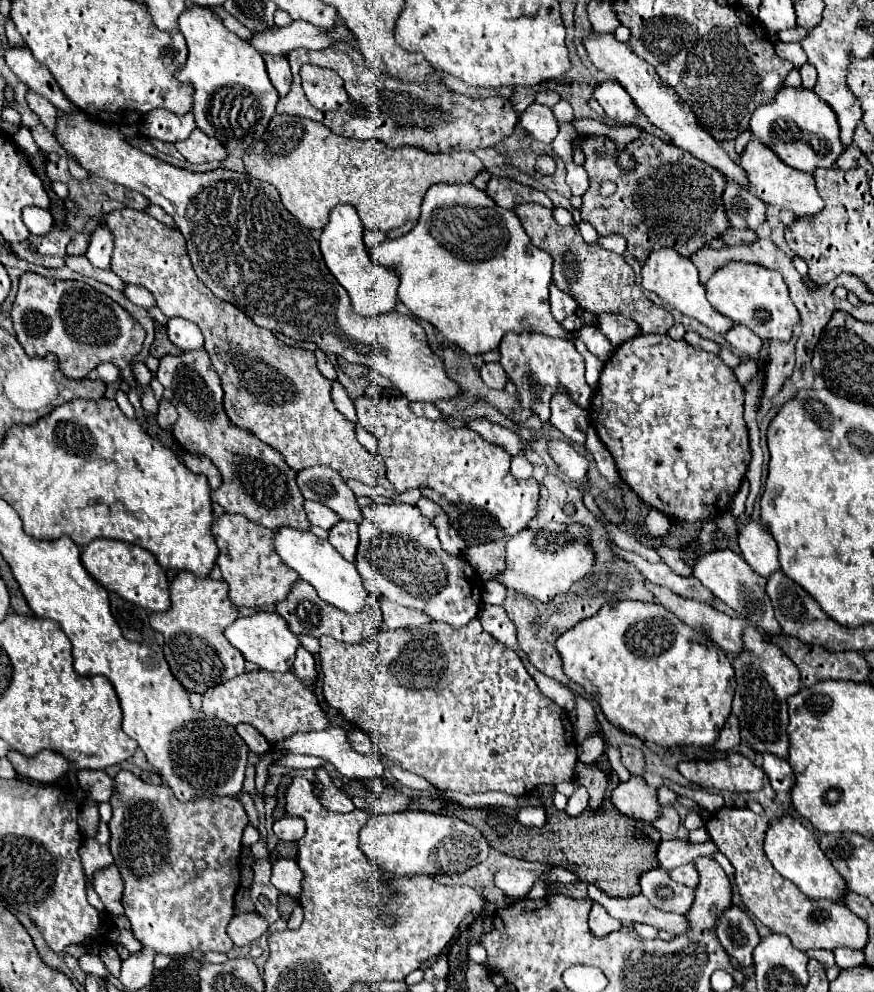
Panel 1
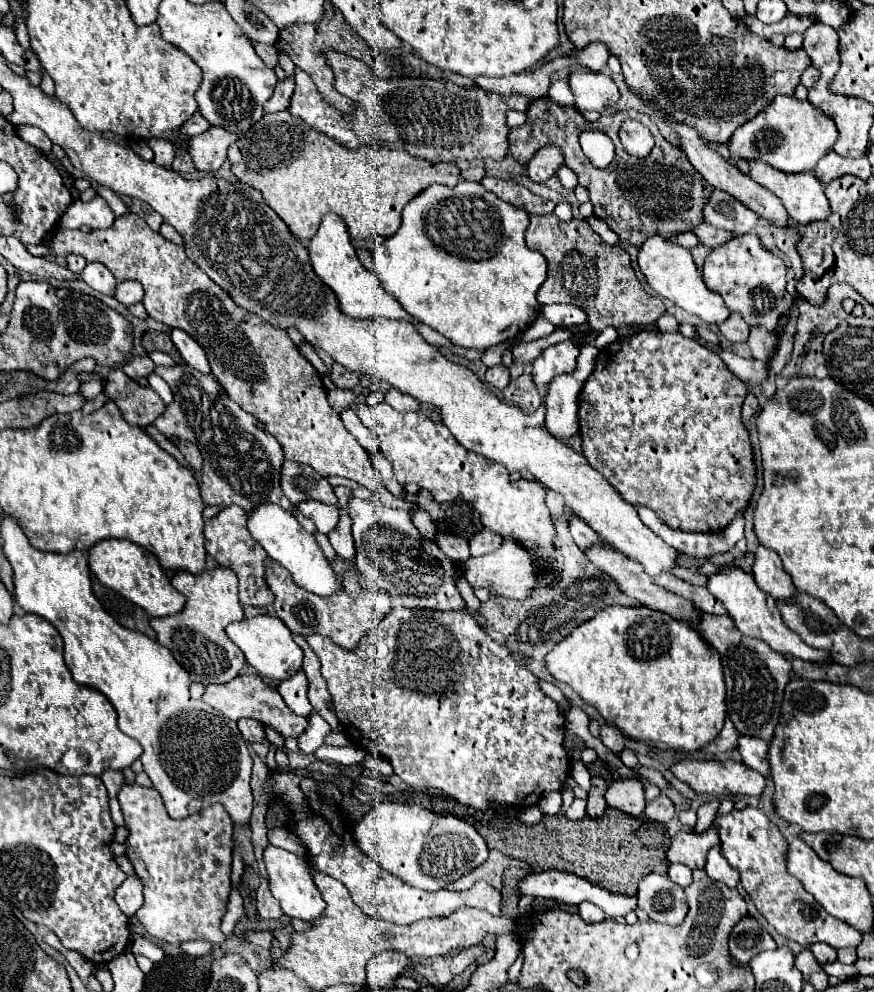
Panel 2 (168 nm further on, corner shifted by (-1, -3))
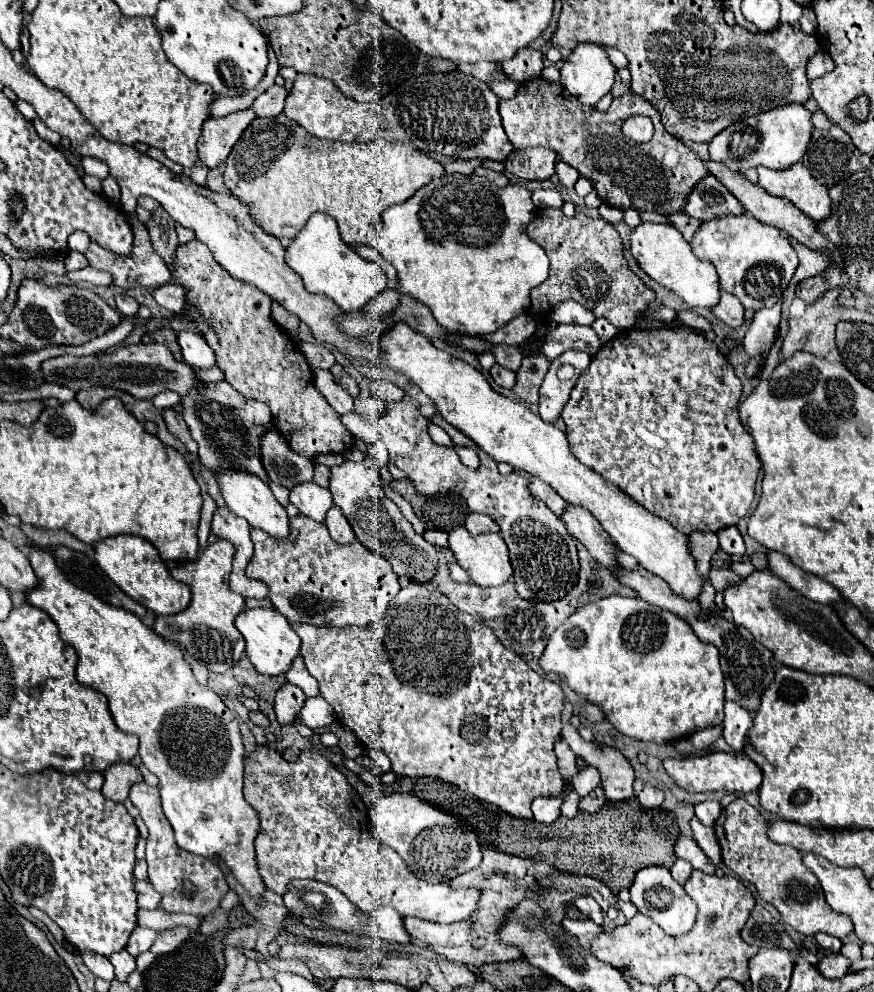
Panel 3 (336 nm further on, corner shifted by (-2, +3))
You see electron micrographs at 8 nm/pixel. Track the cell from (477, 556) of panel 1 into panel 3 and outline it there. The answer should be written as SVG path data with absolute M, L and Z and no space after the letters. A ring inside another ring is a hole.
M469 514L465 520L465 528L477 536L477 534L487 534L487 532L499 532L499 526L485 514Z

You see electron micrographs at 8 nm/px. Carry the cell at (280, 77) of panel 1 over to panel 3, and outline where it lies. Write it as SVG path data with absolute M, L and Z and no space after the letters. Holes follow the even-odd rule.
M273 84L269 90L265 90L261 96L255 98L255 102L253 102L251 108L253 108L253 112L257 116L277 116L277 114L283 112L285 98L287 98L285 86Z

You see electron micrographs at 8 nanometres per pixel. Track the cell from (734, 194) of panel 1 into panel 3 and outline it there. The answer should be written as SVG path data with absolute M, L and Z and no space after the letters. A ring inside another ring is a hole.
M711 174L695 186L683 210L689 216L705 222L723 216L741 216L745 212L739 200Z

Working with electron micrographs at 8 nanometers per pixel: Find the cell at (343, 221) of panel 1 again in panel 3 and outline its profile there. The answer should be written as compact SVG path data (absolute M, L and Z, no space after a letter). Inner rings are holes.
M317 212L309 218L307 226L287 246L285 258L287 264L303 278L309 292L331 298L345 312L363 310L387 286L387 276L371 260L361 258L341 240L337 222L325 212Z

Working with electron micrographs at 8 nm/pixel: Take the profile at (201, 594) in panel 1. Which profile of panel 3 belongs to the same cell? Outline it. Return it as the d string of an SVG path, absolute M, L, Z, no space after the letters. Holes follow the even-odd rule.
M217 540L209 544L195 560L183 562L171 570L171 576L179 582L185 582L191 588L191 604L187 610L173 616L157 616L153 630L157 636L171 640L183 650L207 666L209 672L221 674L233 668L245 652L245 640L239 636L239 630L233 626L235 616L245 608L245 600L239 594L229 590L229 576L233 564L235 548L227 540Z

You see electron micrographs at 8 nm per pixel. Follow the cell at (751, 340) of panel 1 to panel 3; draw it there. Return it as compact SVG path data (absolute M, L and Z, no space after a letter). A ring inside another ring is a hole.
M721 292L721 302L713 308L713 314L731 328L739 328L745 322L741 302L727 292Z

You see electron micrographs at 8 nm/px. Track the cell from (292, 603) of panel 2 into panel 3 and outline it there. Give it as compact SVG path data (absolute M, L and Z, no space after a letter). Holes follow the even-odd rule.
M303 514L291 518L291 536L287 540L279 542L257 528L251 530L251 540L255 544L255 554L247 564L247 576L261 580L269 586L269 598L275 610L279 610L291 624L365 626L371 622L379 622L389 602L401 590L399 580L391 570L391 564L383 556L367 550L357 540L351 544L337 544L335 540L331 540L325 524L309 520Z

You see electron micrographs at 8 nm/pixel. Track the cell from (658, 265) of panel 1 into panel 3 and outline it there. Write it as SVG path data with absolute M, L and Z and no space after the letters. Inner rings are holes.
M643 222L631 234L631 254L639 262L641 270L647 272L655 282L675 292L681 300L685 300L691 308L713 308L719 302L721 288L719 276L709 262L701 262L695 258L689 242L681 236L681 232L671 224L655 224Z

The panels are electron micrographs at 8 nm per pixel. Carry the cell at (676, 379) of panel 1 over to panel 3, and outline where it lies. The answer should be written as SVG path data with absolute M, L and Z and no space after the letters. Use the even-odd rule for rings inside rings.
M659 328L659 330L621 330L613 340L605 342L601 350L593 356L591 366L579 376L569 402L565 404L561 418L567 424L567 440L571 444L573 456L583 462L585 466L599 472L605 480L619 486L627 496L631 496L635 502L639 502L643 508L653 512L655 516L667 520L675 530L689 534L691 530L721 530L725 526L737 524L751 508L753 496L755 496L755 480L761 468L761 462L755 452L755 444L751 440L751 434L743 428L739 420L739 400L743 394L741 380L737 378L733 366L729 360L717 350L715 344L707 342L703 334L683 330L683 328Z

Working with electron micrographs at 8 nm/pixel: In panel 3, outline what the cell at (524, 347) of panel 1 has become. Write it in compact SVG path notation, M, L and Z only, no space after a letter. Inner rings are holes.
M559 324L545 336L541 350L545 358L551 362L557 356L561 356L565 350L581 350L593 356L599 348L601 348L601 340L591 326Z

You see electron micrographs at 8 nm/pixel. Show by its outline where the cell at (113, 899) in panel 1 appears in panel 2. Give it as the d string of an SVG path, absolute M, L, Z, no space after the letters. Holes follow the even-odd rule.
M128 876L122 886L118 886L114 900L118 900L118 906L122 912L128 916L134 916L142 904L144 904L144 894L142 894L142 882L138 876Z

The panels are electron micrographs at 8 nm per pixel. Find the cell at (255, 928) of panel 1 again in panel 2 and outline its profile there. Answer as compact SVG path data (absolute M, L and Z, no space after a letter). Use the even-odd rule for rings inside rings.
M250 932L250 934L246 934L246 940L250 940L256 946L262 946L262 948L270 950L274 934L272 932Z

